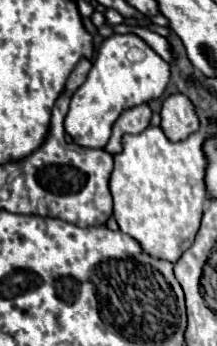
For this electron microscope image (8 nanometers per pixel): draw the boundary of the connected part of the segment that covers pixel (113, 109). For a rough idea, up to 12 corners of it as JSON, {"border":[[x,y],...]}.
{"border":[[139,35],[101,41],[65,131],[103,149],[117,117],[159,99],[169,63]]}

